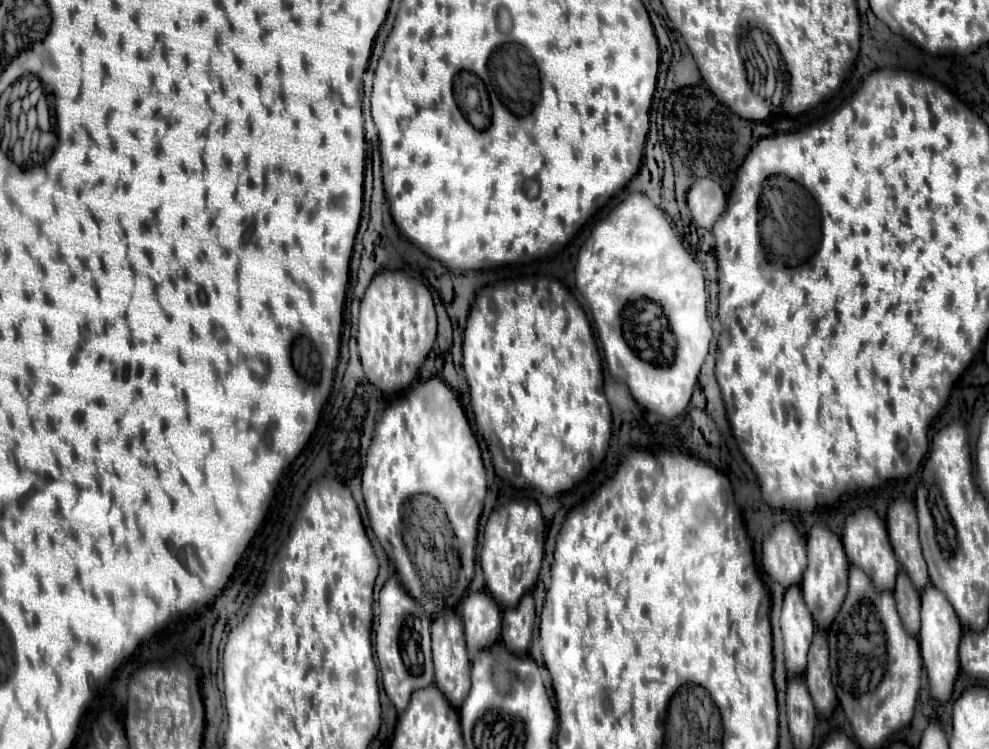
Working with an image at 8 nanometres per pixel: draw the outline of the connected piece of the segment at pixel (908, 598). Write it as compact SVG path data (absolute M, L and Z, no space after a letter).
M902 569L898 571L894 597L904 627L916 635L920 629L920 593L918 589L914 589L914 583L910 581L910 577L906 577Z

